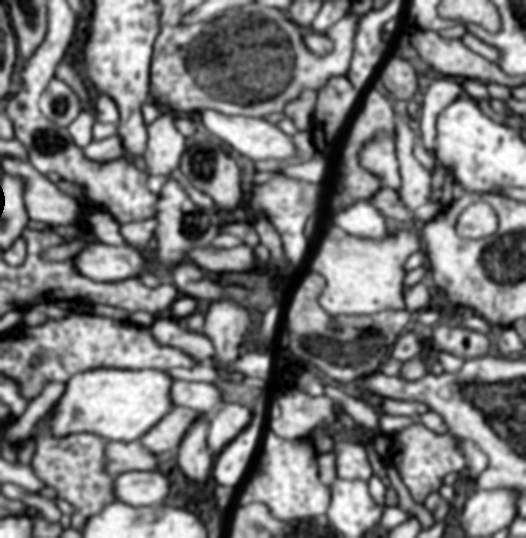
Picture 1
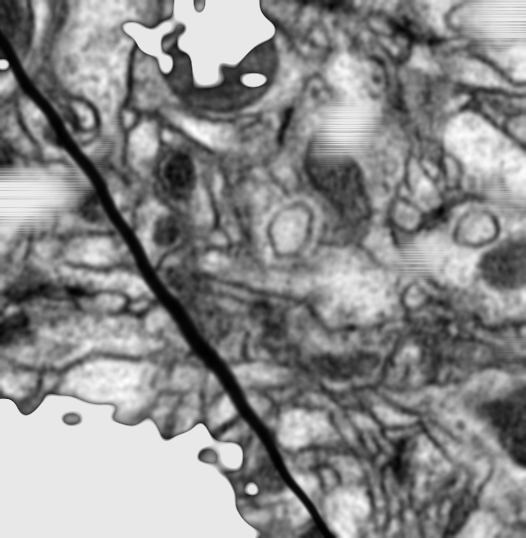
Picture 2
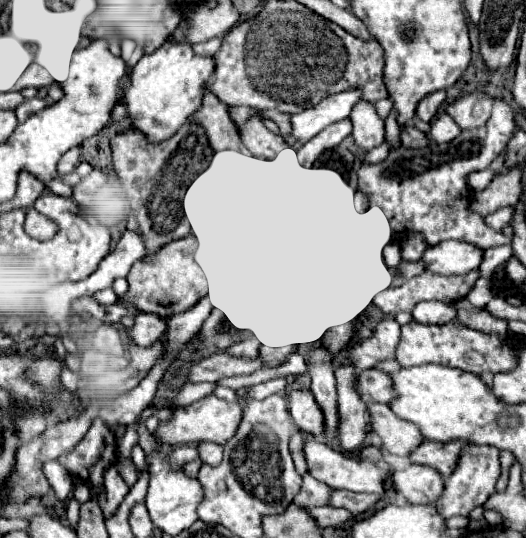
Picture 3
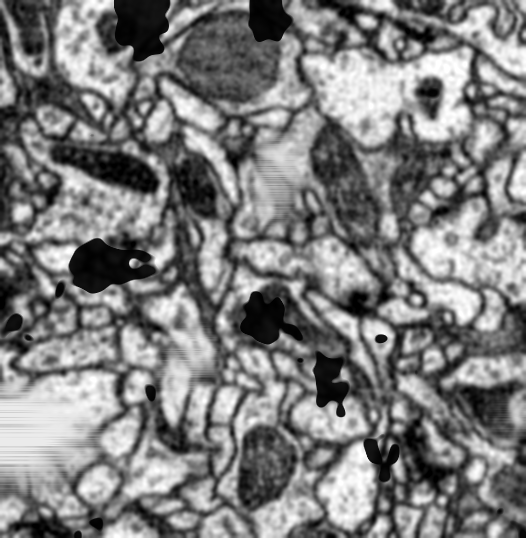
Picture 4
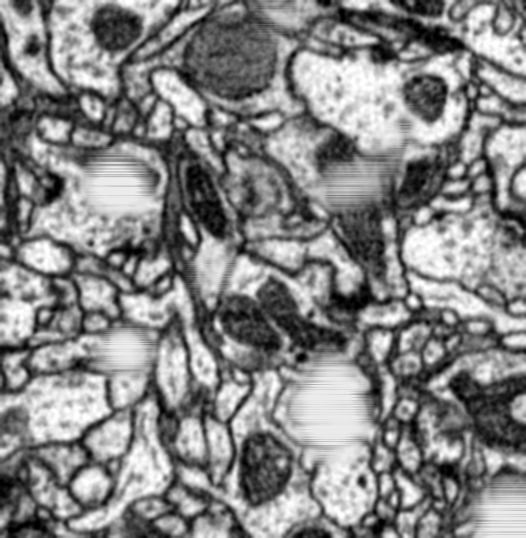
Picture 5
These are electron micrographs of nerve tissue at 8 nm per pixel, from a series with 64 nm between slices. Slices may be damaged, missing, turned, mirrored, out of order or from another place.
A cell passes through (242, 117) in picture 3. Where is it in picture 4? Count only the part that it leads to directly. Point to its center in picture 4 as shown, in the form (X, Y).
(278, 119)

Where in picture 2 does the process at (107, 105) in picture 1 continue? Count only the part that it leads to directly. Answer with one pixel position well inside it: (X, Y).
(87, 119)

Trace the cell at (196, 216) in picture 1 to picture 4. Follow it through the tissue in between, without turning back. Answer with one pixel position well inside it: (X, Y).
(163, 247)

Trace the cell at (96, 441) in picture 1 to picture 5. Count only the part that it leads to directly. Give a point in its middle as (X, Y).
(44, 489)

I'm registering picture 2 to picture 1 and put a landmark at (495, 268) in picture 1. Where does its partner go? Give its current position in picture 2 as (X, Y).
(496, 274)

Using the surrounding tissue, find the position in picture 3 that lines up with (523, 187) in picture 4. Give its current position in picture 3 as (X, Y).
(2, 187)

